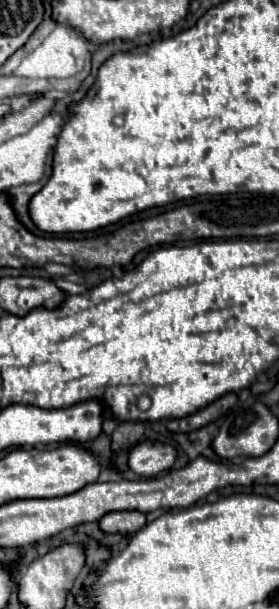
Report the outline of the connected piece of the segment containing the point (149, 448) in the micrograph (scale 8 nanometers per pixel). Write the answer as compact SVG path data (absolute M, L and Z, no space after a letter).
M143 441L135 445L129 453L129 469L141 477L155 477L169 471L175 463L175 449L155 441Z

